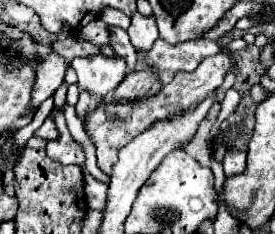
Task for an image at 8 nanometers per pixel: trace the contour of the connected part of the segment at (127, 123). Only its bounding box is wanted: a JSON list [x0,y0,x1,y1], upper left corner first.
[83,53,233,173]

